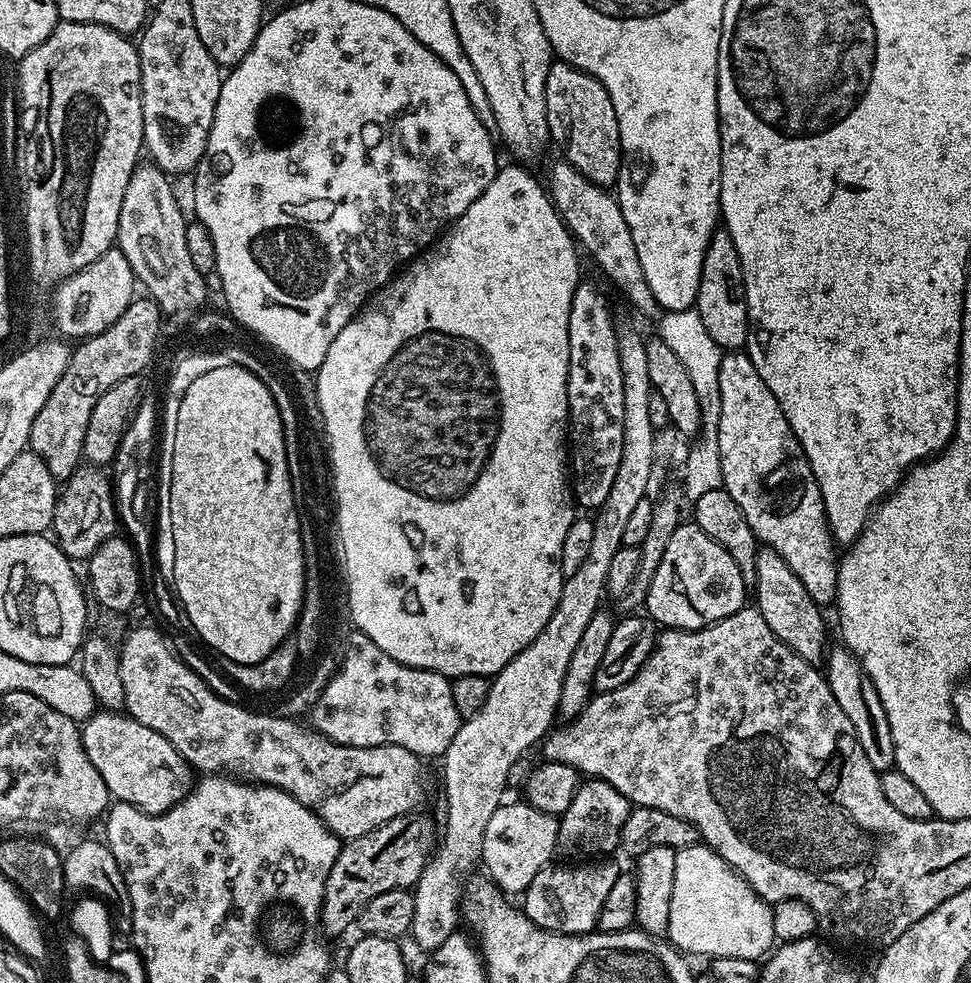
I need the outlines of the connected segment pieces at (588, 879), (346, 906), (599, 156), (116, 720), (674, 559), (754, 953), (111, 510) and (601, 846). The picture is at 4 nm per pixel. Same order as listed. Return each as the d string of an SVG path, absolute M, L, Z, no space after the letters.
M604 858L599 862L553 862L534 874L534 882L522 894L522 910L538 927L562 936L582 936L596 928L602 902L622 875L622 868Z
M420 814L390 818L390 822L370 830L370 834L362 834L358 838L341 843L338 858L334 858L334 866L330 866L330 874L326 878L320 907L320 927L325 937L340 936L351 924L353 927L359 921L362 910L366 902L370 902L370 898L378 898L378 894L386 894L386 890L395 888L411 889L418 882L422 870L433 855L434 844L432 846L431 818L416 815Z
M563 62L552 63L546 74L546 122L551 143L564 151L563 159L578 174L599 188L615 185L620 177L618 114L614 114L614 102L598 78Z
M97 710L83 721L80 728L82 746L86 750L86 758L102 774L102 782L106 782L109 797L115 798L119 803L132 804L135 808L140 808L144 812L149 812L151 816L162 814L170 810L178 802L182 802L194 783L194 769L188 761L182 758L182 754L162 734L150 730L150 726L142 726L132 716L123 711L109 712L107 710Z
M682 522L678 530L674 530L674 535L666 546L666 554L662 554L662 562L658 562L658 570L654 570L646 601L646 612L657 625L665 629L684 628L689 632L710 626L722 618L730 618L730 614L745 607L744 591L746 585L742 578L742 570L738 570L738 562L734 562L734 558L730 558L730 554L726 554L726 550L718 546L718 542L714 542L714 538L710 538L710 534L703 532L696 523Z
M700 842L677 851L674 862L674 894L670 898L670 922L666 936L672 942L692 940L693 950L700 956L708 956L707 958L725 956L759 961L767 957L777 943L772 905L762 899L745 882L744 877L737 874L713 848Z
M82 464L63 483L55 504L52 532L57 543L72 560L87 560L94 550L118 528L118 508L115 503L114 484L99 465Z
M585 779L576 789L570 806L558 817L560 825L556 847L559 855L564 858L600 858L617 851L622 826L626 826L626 818L632 809L633 805L614 786L604 780Z

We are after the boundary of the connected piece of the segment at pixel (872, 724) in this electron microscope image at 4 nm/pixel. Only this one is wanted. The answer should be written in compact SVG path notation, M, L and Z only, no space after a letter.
M843 646L833 647L826 656L826 679L834 698L838 698L838 706L850 718L850 726L854 726L854 734L866 750L866 758L870 758L870 766L881 774L896 768L894 754L894 738L890 734L890 722L886 718L886 710L882 710L882 698L878 698L878 690L874 690L874 682L870 682L860 665L860 659Z

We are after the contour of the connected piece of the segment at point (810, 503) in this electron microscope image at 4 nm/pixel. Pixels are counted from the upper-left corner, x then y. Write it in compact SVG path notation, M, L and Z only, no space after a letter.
M728 350L721 355L718 370L718 388L722 390L722 414L718 422L718 450L722 458L723 487L738 502L750 530L754 530L757 541L765 548L773 548L782 554L782 562L798 574L798 582L806 586L806 594L821 606L831 605L836 598L838 586L838 545L832 539L832 529L828 526L828 515L824 509L822 490L814 478L814 470L794 434L778 398L770 394L770 386L762 382L762 374L754 370L754 362L744 350Z

